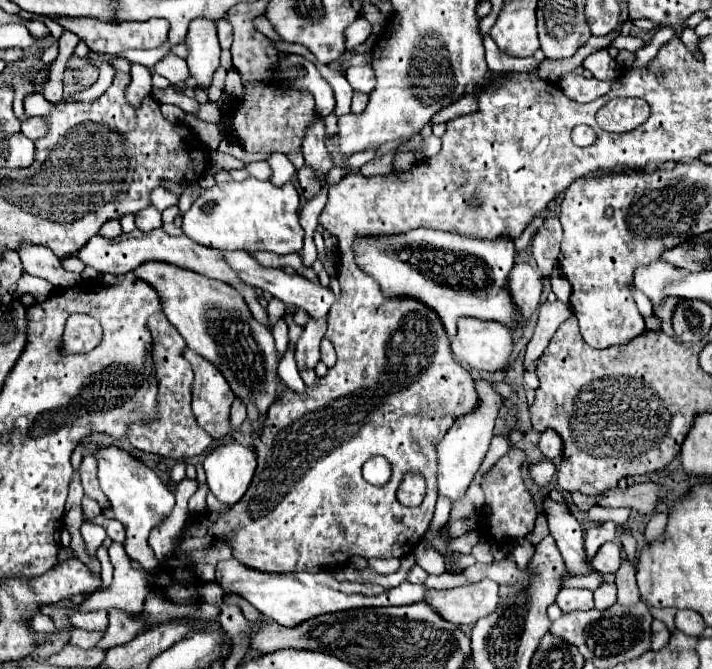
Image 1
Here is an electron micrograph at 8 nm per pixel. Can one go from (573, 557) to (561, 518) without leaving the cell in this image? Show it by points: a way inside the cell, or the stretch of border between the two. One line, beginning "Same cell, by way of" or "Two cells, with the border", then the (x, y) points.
Same cell, by way of (569, 553)

